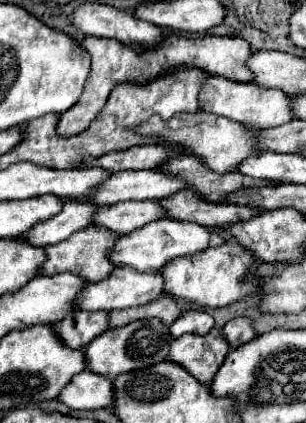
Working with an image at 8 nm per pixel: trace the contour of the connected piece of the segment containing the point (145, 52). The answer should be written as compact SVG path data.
M170 33L164 39L164 43L158 43L156 47L148 47L148 49L138 49L138 51L128 45L124 47L124 43L120 43L116 39L84 37L78 41L78 45L90 53L92 71L88 75L88 83L84 85L84 93L82 93L80 101L76 103L76 107L72 107L72 111L66 111L58 119L56 133L60 137L72 137L72 135L86 131L90 127L90 123L96 119L96 115L102 111L112 89L118 83L150 83L156 77L160 77L168 71L176 71L180 67L200 69L204 73L220 75L220 77L226 77L232 81L250 81L252 79L252 73L246 67L246 61L252 55L252 49L244 39L236 39L236 37L206 35L206 37L188 39L188 37Z

